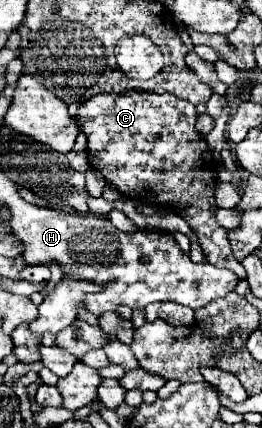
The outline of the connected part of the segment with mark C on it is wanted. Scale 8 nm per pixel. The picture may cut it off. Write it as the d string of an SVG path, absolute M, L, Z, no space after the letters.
M128 90L122 94L96 94L88 98L78 108L78 124L88 136L88 156L90 166L100 170L106 178L106 182L114 184L126 198L132 200L144 200L154 206L182 206L182 218L190 222L188 226L196 232L200 246L206 254L206 260L218 268L228 268L238 278L246 278L246 270L240 262L236 262L226 228L218 226L212 218L214 210L218 208L214 204L214 190L216 190L216 164L214 158L206 146L206 140L198 136L194 124L196 124L196 108L190 102L182 102L174 94L154 94L154 92L142 92L142 90Z

